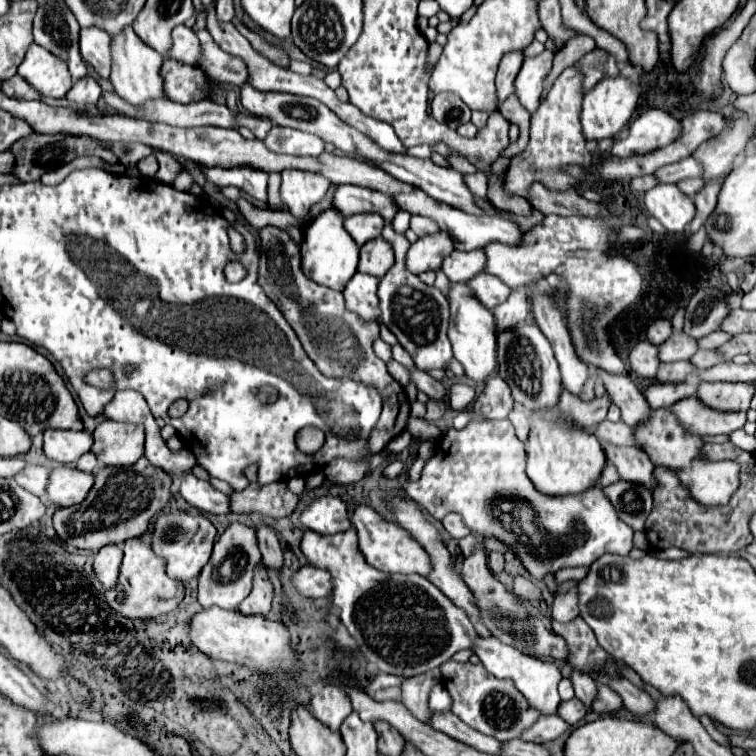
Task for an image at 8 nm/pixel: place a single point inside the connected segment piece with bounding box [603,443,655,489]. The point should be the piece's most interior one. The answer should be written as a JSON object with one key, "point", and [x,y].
{"point":[633,464]}

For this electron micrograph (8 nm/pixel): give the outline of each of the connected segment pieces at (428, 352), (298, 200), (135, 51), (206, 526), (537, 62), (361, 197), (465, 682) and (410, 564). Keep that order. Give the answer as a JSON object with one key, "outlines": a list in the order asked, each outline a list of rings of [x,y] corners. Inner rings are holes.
{"outlines":[[[[391,221],[383,227],[383,237],[391,243],[395,251],[395,265],[391,271],[381,279],[377,295],[379,295],[379,309],[381,309],[381,323],[391,329],[397,337],[401,347],[411,355],[417,367],[423,371],[429,369],[447,369],[449,361],[453,359],[451,343],[447,339],[449,327],[449,301],[437,289],[421,283],[421,279],[405,269],[405,251],[409,249],[409,241],[405,235],[393,231]]],[[[285,169],[281,173],[283,205],[299,223],[307,221],[311,207],[325,199],[327,191],[329,179],[323,179],[321,175],[297,169]]],[[[127,27],[121,35],[113,37],[113,67],[111,67],[111,83],[115,93],[127,101],[133,107],[143,107],[147,101],[155,101],[155,99],[165,99],[165,89],[163,89],[163,79],[161,79],[161,65],[163,59],[161,55],[157,55],[157,51],[153,51],[151,47],[147,47],[131,27]]],[[[167,511],[161,513],[155,521],[153,533],[153,551],[167,559],[167,575],[177,581],[189,581],[199,577],[201,569],[211,557],[213,541],[215,541],[215,527],[205,515],[191,515],[183,511]]],[[[543,51],[537,57],[527,57],[523,61],[523,67],[515,79],[515,93],[521,101],[521,105],[533,113],[539,107],[539,99],[543,93],[543,81],[551,71],[553,63],[553,51]]],[[[337,185],[333,193],[333,207],[341,209],[345,215],[379,213],[383,219],[393,219],[399,211],[397,203],[389,195],[357,185]]],[[[451,659],[441,667],[441,681],[453,697],[453,713],[469,727],[499,741],[519,737],[523,729],[531,727],[539,719],[539,713],[529,707],[527,699],[515,689],[509,679],[497,679],[495,675],[485,671],[483,665],[459,663]]],[[[357,505],[351,513],[351,525],[355,527],[355,531],[359,535],[359,549],[365,555],[369,565],[373,565],[373,567],[377,567],[385,573],[419,573],[419,575],[427,575],[431,571],[429,555],[425,553],[425,549],[415,539],[411,539],[411,535],[407,531],[403,531],[395,523],[387,521],[385,517],[381,517],[373,507]]]]}

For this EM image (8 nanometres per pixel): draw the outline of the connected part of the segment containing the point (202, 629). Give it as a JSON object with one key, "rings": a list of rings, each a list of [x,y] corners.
{"rings":[[[209,607],[195,613],[189,621],[191,643],[205,655],[221,661],[241,663],[245,667],[259,667],[269,671],[271,667],[289,669],[293,663],[293,651],[289,647],[287,625],[263,615],[245,615],[241,611],[229,611],[219,607]]]}

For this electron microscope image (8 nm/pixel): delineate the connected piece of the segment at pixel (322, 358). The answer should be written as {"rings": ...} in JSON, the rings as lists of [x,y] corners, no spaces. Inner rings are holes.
{"rings":[[[267,227],[259,231],[259,237],[261,237],[261,263],[259,263],[261,287],[265,289],[267,297],[279,307],[289,325],[295,329],[309,359],[319,367],[323,375],[349,377],[355,381],[375,385],[383,397],[383,413],[379,417],[377,427],[369,433],[367,455],[357,459],[337,457],[331,463],[327,463],[323,469],[331,483],[339,485],[355,483],[365,477],[371,455],[379,453],[393,437],[397,437],[407,427],[409,399],[405,395],[405,389],[387,373],[385,363],[371,349],[373,339],[379,335],[379,323],[377,321],[365,323],[365,319],[361,319],[357,313],[345,307],[341,291],[321,287],[309,277],[305,277],[305,273],[301,271],[299,249],[285,231]]]}

